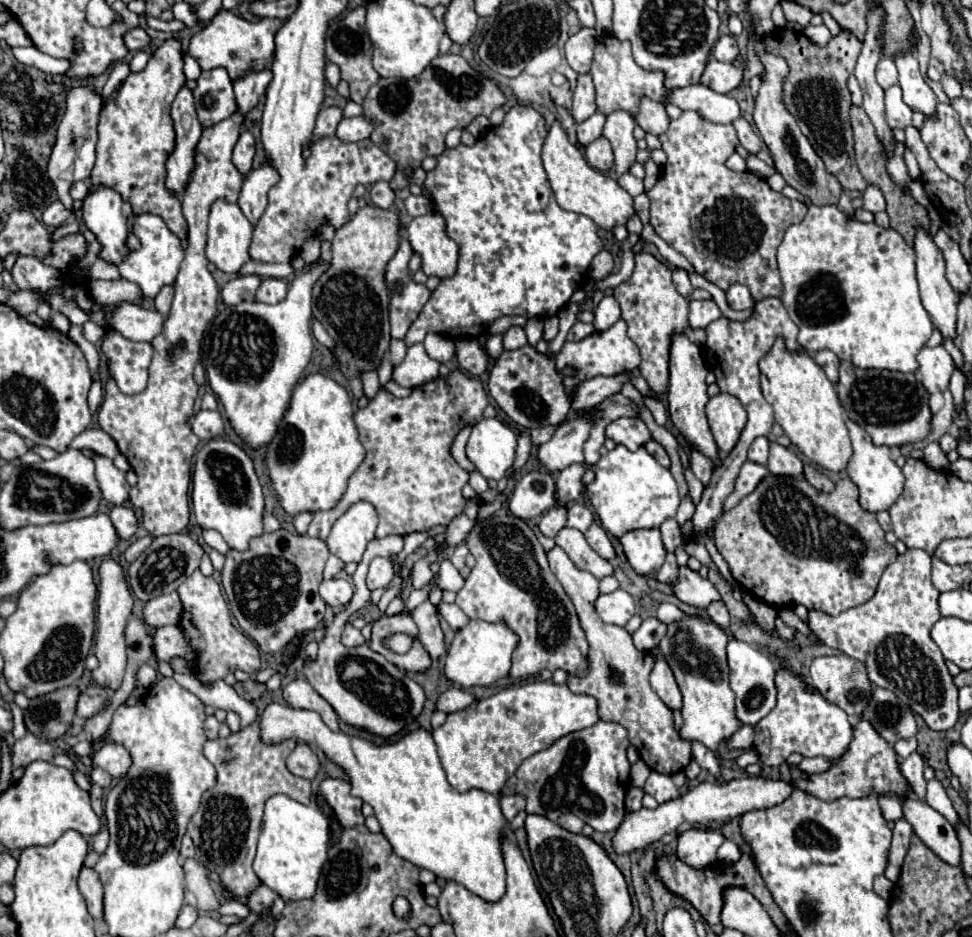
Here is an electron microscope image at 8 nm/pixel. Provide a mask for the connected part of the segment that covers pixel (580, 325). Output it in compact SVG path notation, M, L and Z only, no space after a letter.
M575 322L573 324L573 328L569 330L569 336L567 336L567 340L583 340L587 334L593 334L595 332L595 328L591 326L591 324L585 324L585 322Z

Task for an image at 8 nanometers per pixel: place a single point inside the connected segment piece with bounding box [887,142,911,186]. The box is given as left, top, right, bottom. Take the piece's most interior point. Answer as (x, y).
(896, 167)

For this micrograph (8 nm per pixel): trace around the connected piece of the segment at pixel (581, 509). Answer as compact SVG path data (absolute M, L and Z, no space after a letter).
M573 504L569 506L569 518L567 526L577 528L581 532L587 532L587 528L593 524L593 512L585 504Z

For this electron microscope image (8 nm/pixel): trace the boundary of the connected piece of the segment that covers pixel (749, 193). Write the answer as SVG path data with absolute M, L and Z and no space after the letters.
M683 112L677 120L669 122L669 130L659 136L661 148L667 154L667 162L657 178L657 184L647 190L651 202L651 226L653 230L677 252L681 252L695 268L697 274L705 276L709 282L727 290L731 284L743 284L751 290L753 300L763 300L767 296L781 296L783 284L777 270L777 246L783 240L785 230L791 224L803 220L807 206L799 200L789 200L781 192L773 192L769 184L751 172L733 172L725 166L727 158L735 152L739 144L733 124L713 124L701 118L697 112Z

